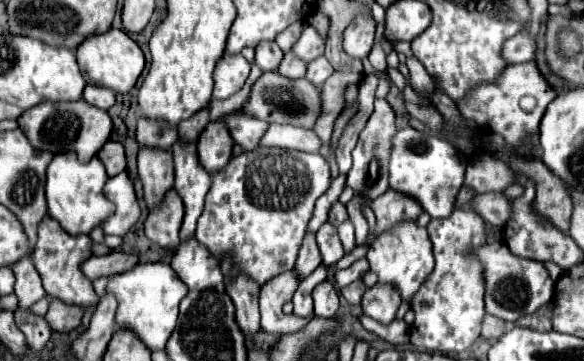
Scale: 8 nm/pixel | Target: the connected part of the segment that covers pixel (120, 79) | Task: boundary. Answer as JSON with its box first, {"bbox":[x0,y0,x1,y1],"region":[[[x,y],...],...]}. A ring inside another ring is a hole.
{"bbox":[76,30,144,94],"region":[[[108,30],[106,34],[90,36],[86,38],[78,48],[76,48],[76,58],[82,70],[82,76],[86,78],[88,84],[96,86],[106,86],[114,92],[126,94],[134,88],[138,76],[144,70],[144,54],[140,46],[124,32],[124,30]]]}

